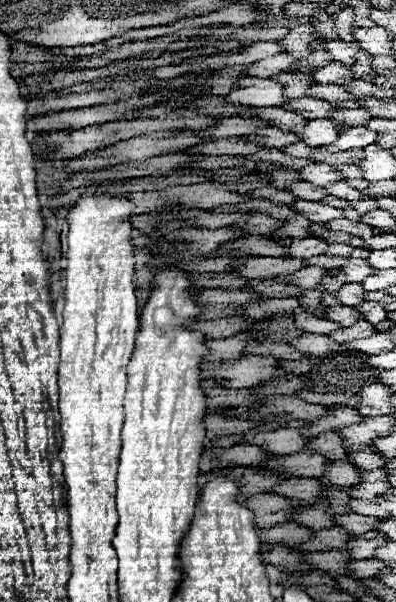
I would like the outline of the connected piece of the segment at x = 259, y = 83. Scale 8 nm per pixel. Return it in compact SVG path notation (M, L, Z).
M245 76L239 80L239 88L229 94L231 102L247 104L247 106L283 106L289 102L285 96L285 86L273 78L257 78Z

